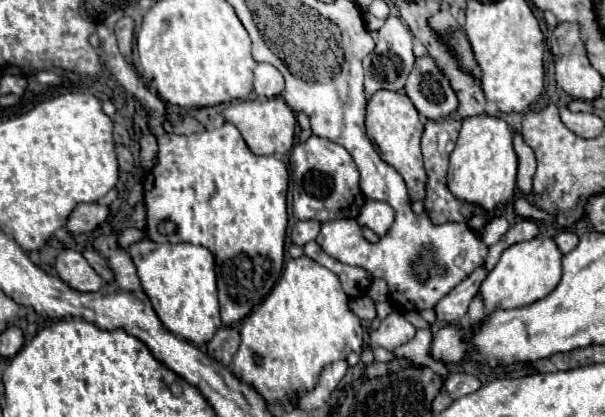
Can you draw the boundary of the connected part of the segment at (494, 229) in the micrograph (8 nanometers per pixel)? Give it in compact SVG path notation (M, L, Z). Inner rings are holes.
M493 217L493 219L483 227L483 231L481 231L479 235L481 235L481 241L483 241L487 247L491 247L493 243L497 243L497 241L507 233L507 229L509 229L509 223L503 221L503 217Z

